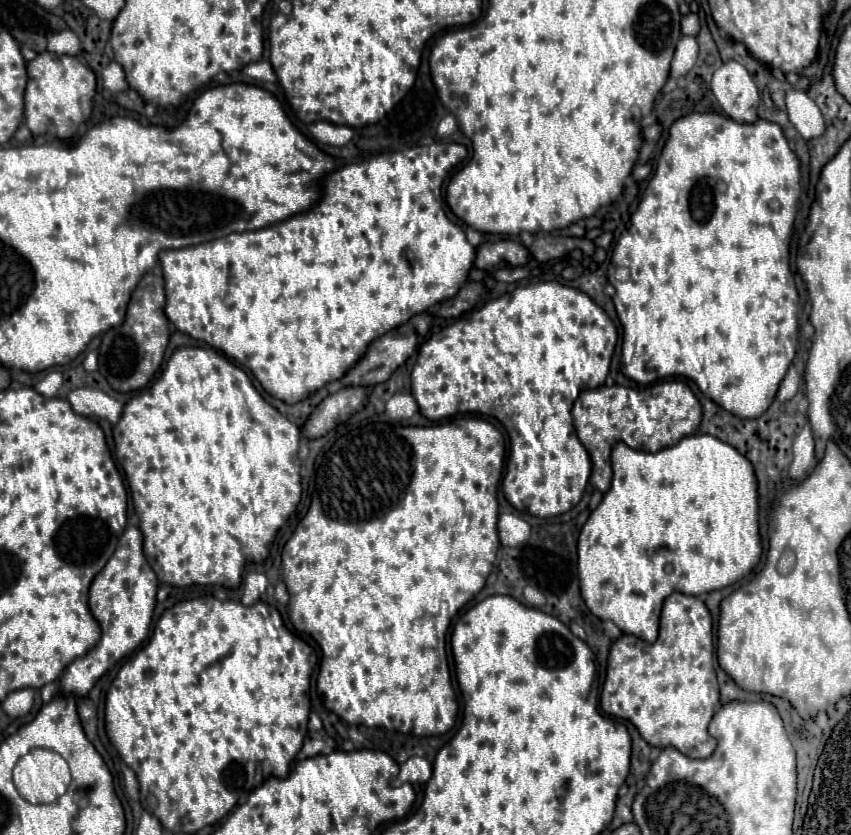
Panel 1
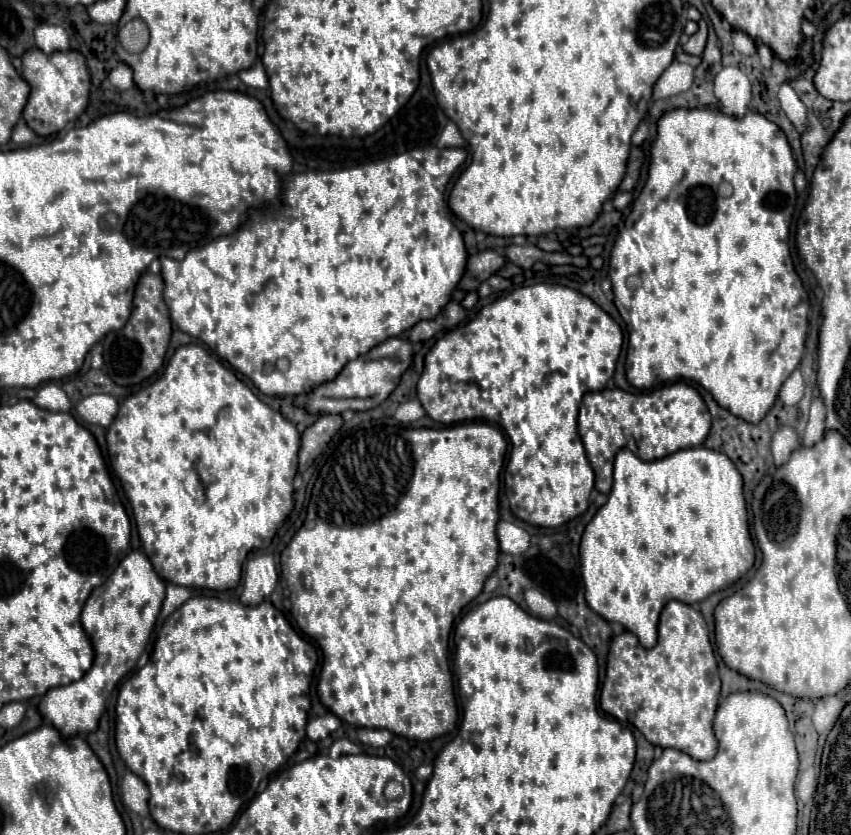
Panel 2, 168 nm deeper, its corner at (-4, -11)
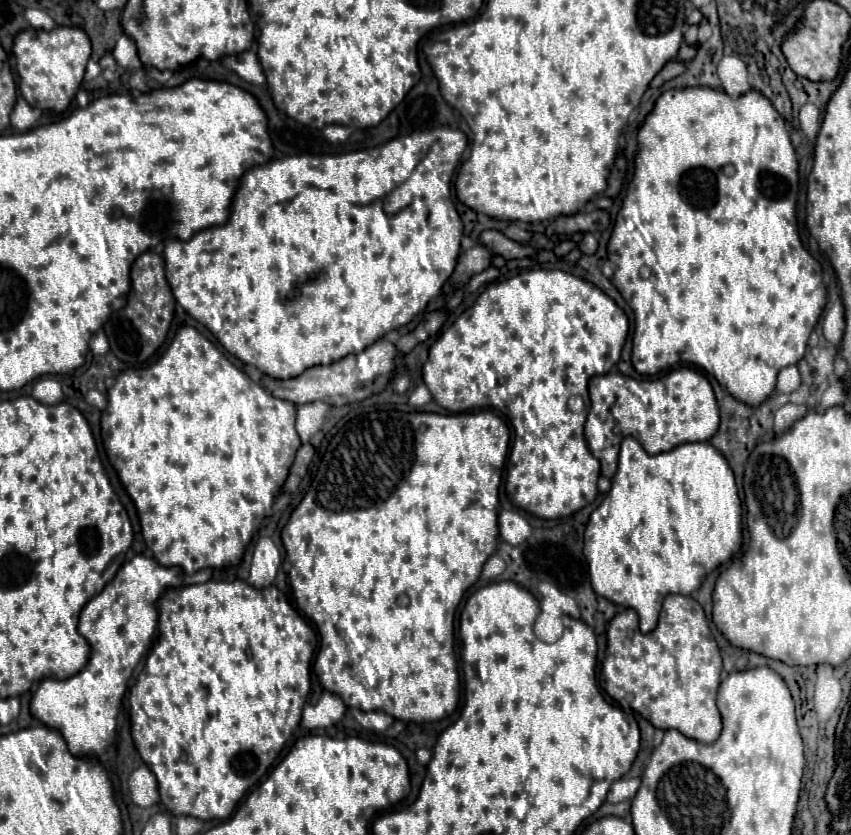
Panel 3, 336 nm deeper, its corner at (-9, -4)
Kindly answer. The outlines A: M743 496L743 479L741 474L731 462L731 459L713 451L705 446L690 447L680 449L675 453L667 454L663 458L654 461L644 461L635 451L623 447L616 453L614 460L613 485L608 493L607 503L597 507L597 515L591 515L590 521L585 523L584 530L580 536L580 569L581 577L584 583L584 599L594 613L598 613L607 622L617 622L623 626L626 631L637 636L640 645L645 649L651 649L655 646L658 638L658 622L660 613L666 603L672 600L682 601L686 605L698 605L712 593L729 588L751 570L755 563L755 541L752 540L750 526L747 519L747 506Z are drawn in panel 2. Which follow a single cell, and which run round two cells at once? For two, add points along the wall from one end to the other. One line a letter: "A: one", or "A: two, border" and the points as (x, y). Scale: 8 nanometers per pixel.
A: one

